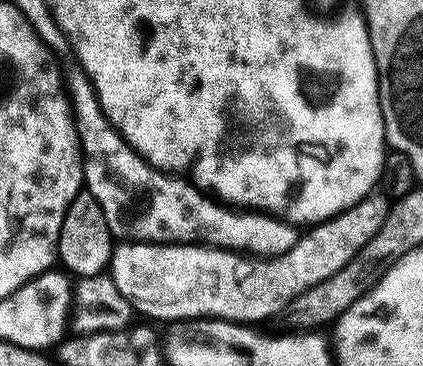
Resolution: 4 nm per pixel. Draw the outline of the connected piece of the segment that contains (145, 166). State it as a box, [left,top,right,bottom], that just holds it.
[65,71,296,254]

